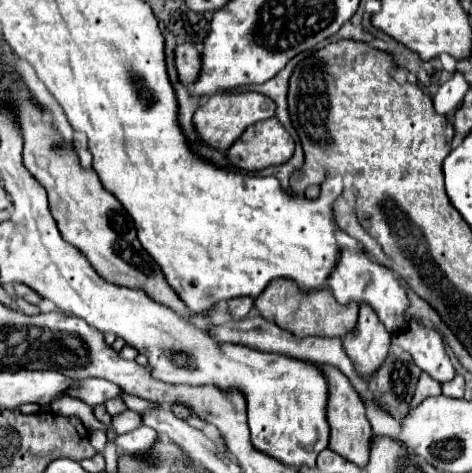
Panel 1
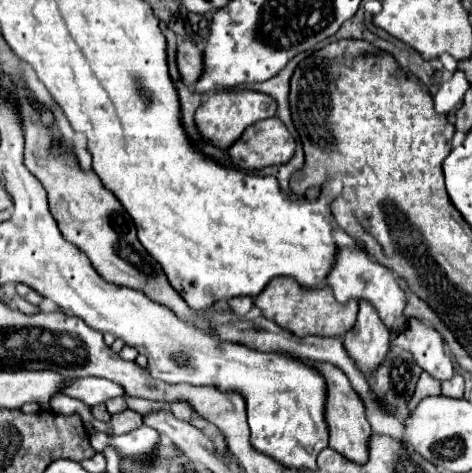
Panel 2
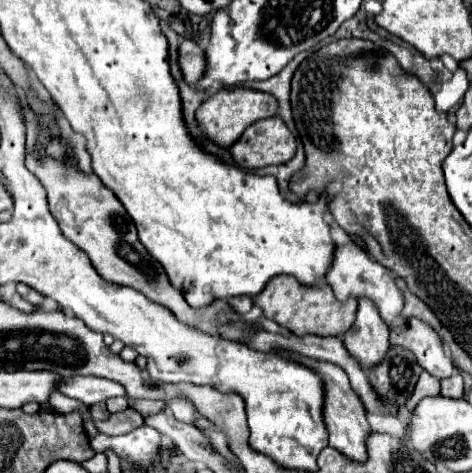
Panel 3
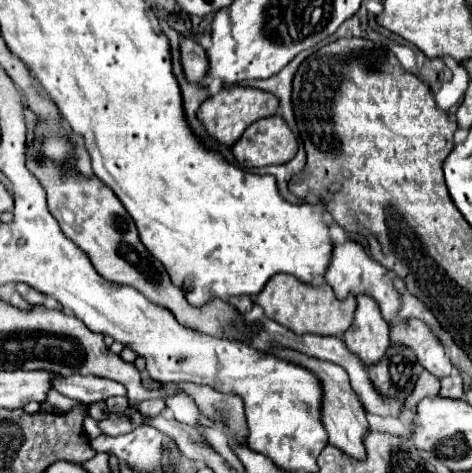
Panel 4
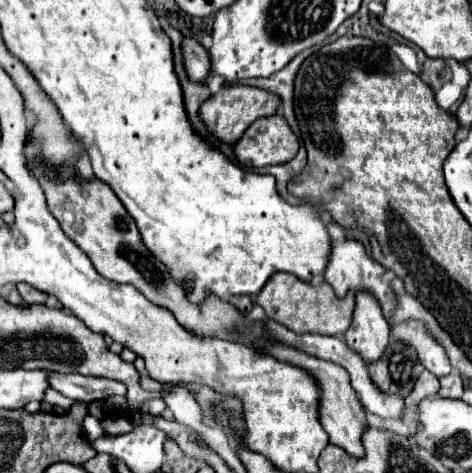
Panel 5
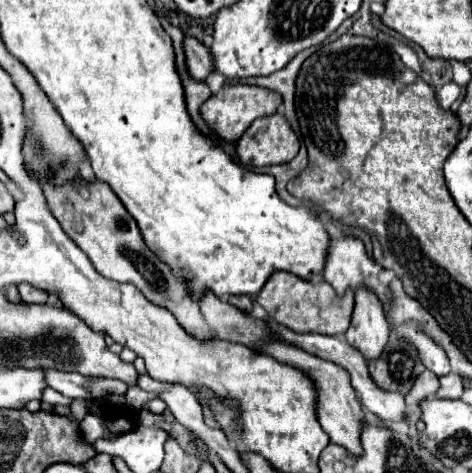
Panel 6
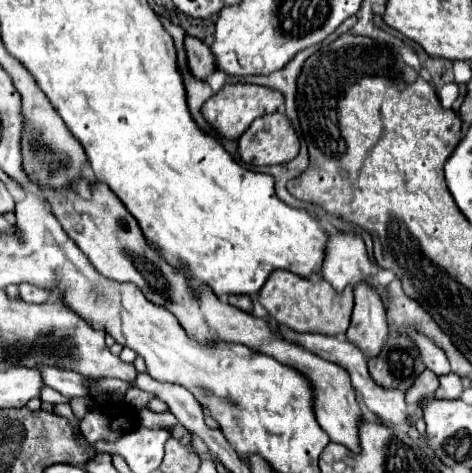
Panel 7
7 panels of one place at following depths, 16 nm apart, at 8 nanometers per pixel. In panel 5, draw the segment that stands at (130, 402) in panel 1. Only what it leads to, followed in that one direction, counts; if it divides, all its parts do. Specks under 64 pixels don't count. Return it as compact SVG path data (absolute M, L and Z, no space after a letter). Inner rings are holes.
M156 398L151 401L149 400L144 402L141 405L139 411L141 413L149 413L151 415L157 416L160 415L165 408L166 408L166 404L164 400L161 398Z

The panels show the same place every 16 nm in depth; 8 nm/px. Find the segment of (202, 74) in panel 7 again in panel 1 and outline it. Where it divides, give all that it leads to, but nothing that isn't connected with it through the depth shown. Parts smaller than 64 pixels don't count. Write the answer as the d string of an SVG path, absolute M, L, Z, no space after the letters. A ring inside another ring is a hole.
M178 44L174 50L174 64L176 64L176 72L178 72L178 80L188 86L192 84L192 80L196 80L196 68L200 66L200 52L190 44Z

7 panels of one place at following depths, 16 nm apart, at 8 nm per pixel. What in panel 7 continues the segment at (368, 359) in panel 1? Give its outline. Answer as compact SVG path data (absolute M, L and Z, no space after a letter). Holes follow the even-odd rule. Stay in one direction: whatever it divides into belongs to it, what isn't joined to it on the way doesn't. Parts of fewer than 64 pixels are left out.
M368 284L354 288L354 302L354 314L346 340L362 350L364 356L376 358L388 340L384 302L376 296L376 292L372 292L372 288L368 288Z

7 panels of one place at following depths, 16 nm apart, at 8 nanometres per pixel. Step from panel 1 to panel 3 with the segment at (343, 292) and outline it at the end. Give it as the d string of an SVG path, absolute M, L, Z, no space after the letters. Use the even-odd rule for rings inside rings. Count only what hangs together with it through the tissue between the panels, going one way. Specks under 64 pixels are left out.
M338 246L334 254L334 262L326 274L328 286L334 290L336 300L346 302L348 298L368 298L378 308L382 320L388 326L394 326L404 308L404 294L396 286L396 280L388 268L372 260L360 246Z

